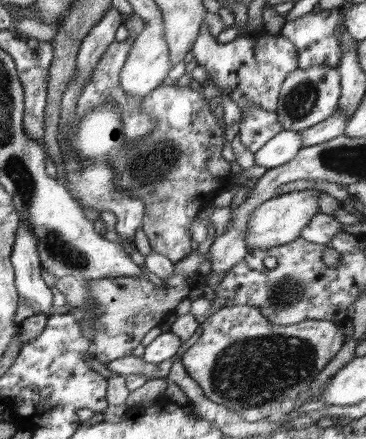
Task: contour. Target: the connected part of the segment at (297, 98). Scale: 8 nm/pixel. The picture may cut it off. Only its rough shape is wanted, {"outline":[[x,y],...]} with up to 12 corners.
{"outline":[[339,71],[291,72],[278,98],[285,130],[329,118],[340,99]]}

